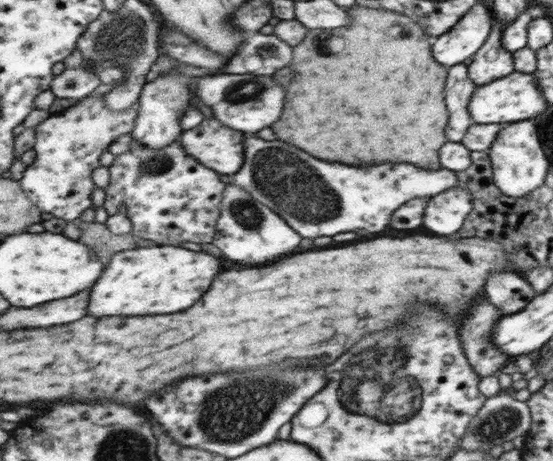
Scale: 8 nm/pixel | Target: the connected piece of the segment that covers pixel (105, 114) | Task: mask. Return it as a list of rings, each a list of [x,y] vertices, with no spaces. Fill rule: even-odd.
[[[106,96],[86,97],[59,114],[51,114],[35,128],[36,158],[23,172],[19,180],[30,200],[34,200],[44,210],[56,218],[66,221],[80,218],[92,208],[92,194],[96,182],[92,179],[94,170],[102,167],[100,158],[110,152],[110,146],[122,138],[132,136],[137,128],[140,114],[140,98],[132,107],[124,111],[114,111],[106,106]]]

